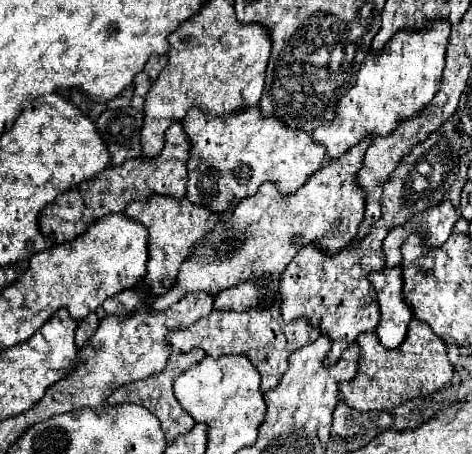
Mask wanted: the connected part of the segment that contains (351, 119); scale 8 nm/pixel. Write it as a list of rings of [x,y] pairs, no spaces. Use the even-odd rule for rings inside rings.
[[[429,26],[421,34],[397,34],[377,58],[367,54],[357,84],[337,104],[337,118],[313,132],[313,140],[321,144],[329,158],[339,158],[365,138],[387,136],[403,120],[417,116],[439,90],[445,66],[445,50],[451,26]]]

